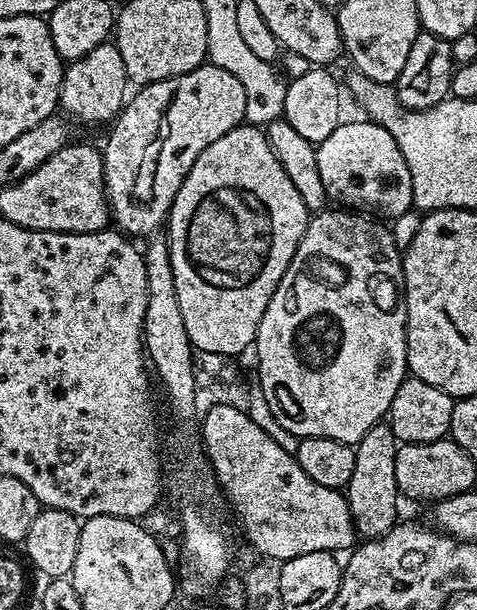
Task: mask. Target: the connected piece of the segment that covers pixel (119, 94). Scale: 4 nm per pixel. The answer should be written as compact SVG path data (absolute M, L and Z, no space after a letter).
M105 42L94 46L90 54L82 54L82 58L71 61L65 67L58 104L84 124L107 125L120 115L120 109L129 95L128 88L130 81L126 74L126 62L122 62L122 54L115 43Z

